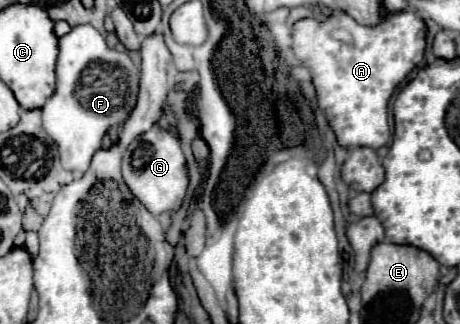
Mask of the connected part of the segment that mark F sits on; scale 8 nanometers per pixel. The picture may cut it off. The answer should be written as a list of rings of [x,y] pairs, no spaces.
[[[92,25],[72,27],[68,35],[60,37],[58,49],[56,91],[42,107],[42,123],[60,149],[64,169],[84,173],[92,155],[100,149],[108,127],[122,123],[132,111],[138,93],[140,69],[130,61],[126,51],[108,49],[104,37]]]

